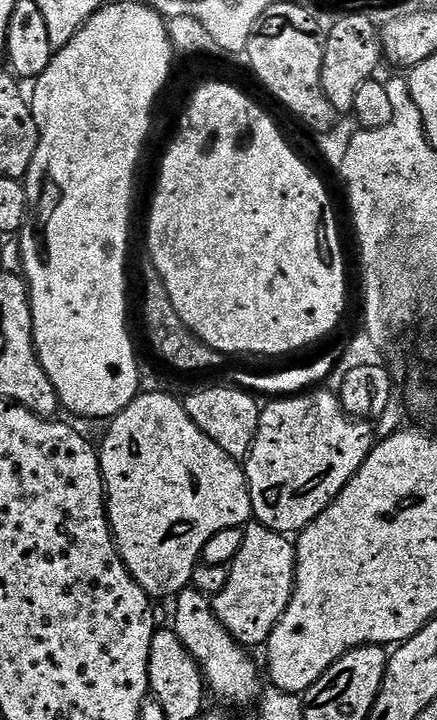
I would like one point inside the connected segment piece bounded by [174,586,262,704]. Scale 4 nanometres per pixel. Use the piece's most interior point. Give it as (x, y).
(228, 671)

